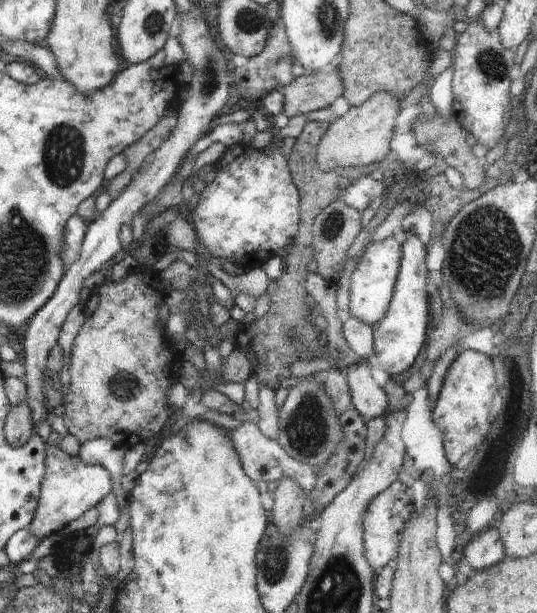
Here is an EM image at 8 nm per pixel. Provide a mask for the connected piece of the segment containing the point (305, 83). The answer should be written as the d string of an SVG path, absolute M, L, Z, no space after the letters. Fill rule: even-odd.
M338 68L332 72L308 73L294 78L284 94L287 97L284 113L292 119L298 114L305 114L330 106L343 96L344 82Z

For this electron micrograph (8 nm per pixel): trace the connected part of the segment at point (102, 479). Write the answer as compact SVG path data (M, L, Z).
M49 445L45 450L44 480L40 488L40 497L28 532L42 541L52 534L59 534L64 525L68 525L96 506L102 498L112 493L113 482L108 470L100 464L86 464L79 455L71 456L58 446Z

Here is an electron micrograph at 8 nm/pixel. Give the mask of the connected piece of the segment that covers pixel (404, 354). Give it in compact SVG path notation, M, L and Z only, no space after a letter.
M412 231L405 232L406 241L402 244L400 269L394 286L394 294L388 311L380 322L373 325L374 352L380 366L388 375L401 374L408 370L422 350L426 340L428 323L432 322L430 311L430 295L426 291L427 279L427 248L416 238Z

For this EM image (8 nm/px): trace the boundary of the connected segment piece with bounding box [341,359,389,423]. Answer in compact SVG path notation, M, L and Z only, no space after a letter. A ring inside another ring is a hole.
M368 360L354 361L346 370L341 371L346 376L352 401L362 420L368 423L377 416L385 417L389 406L387 395L372 378Z

